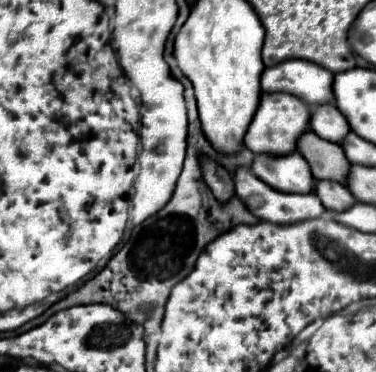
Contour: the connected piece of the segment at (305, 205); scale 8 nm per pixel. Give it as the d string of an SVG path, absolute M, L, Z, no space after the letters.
M248 168L236 170L236 194L256 218L272 222L272 224L288 226L288 224L294 224L294 222L310 220L310 218L320 218L326 212L316 194L284 194L284 192L278 192L278 190L266 186L254 174L250 174Z

